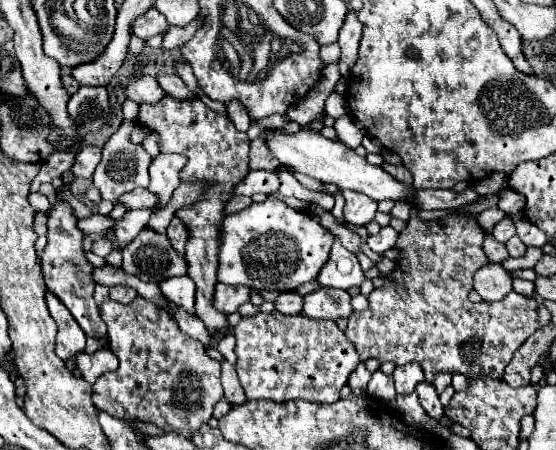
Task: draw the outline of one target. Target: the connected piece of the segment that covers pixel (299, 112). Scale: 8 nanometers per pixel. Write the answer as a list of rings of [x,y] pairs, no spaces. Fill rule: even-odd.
[[[332,62],[324,68],[322,80],[318,80],[318,84],[314,88],[310,88],[310,92],[298,104],[294,104],[294,108],[290,108],[284,116],[290,122],[298,122],[300,126],[310,124],[314,120],[314,116],[324,112],[324,102],[330,96],[330,92],[334,90],[338,80],[340,80],[338,62]]]

